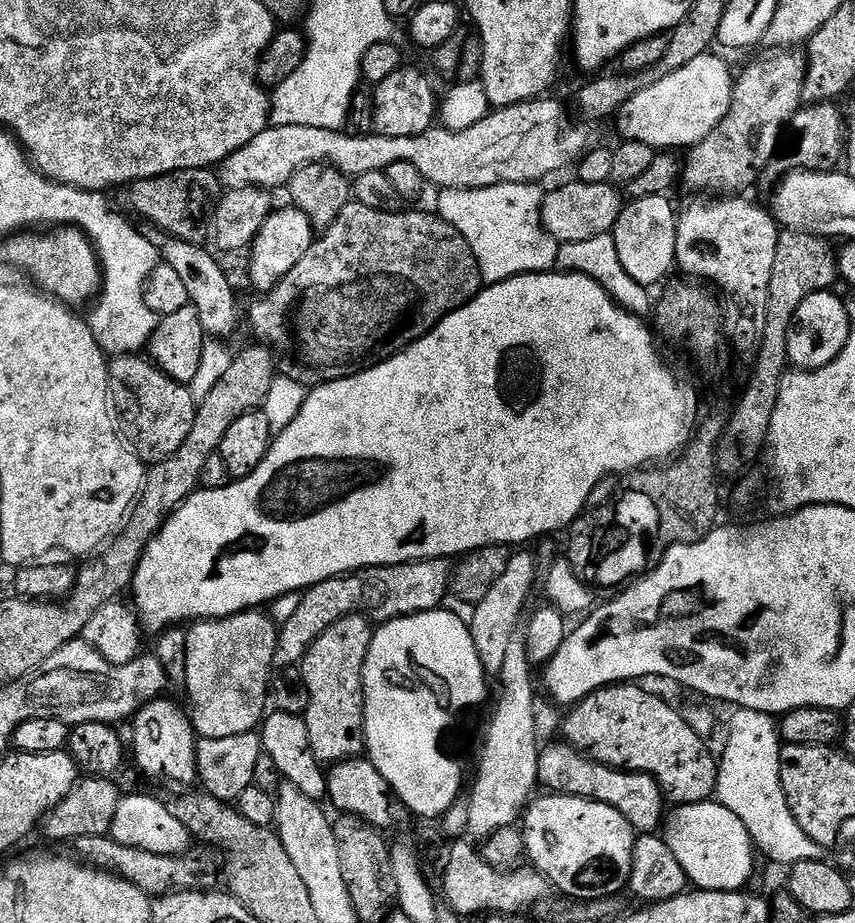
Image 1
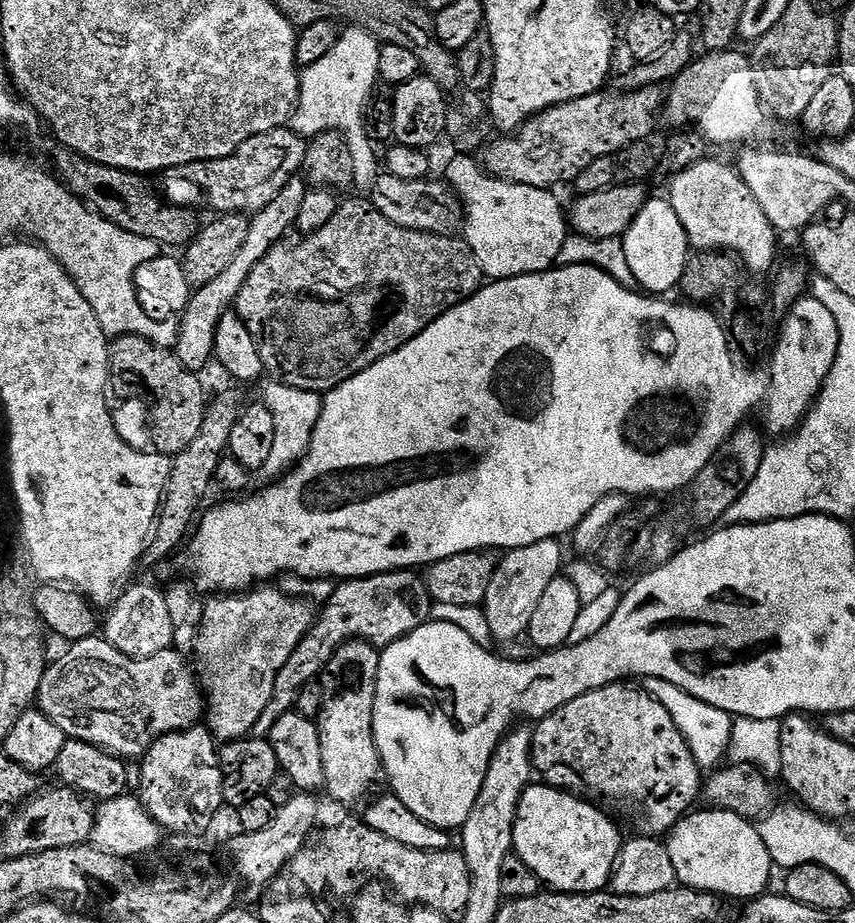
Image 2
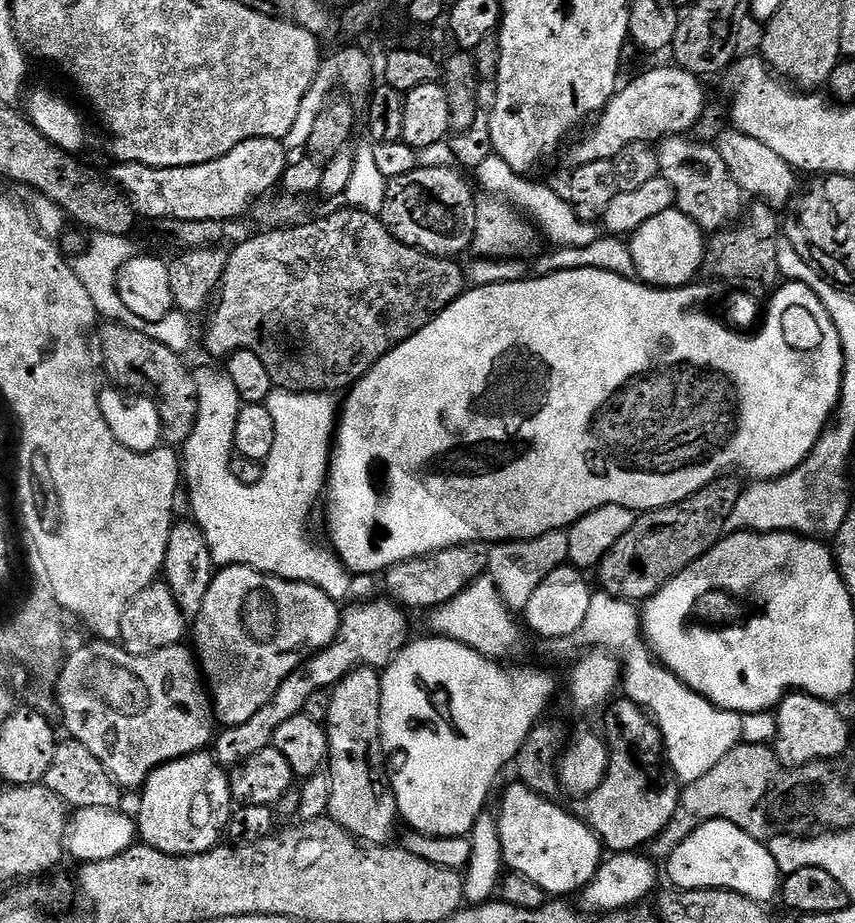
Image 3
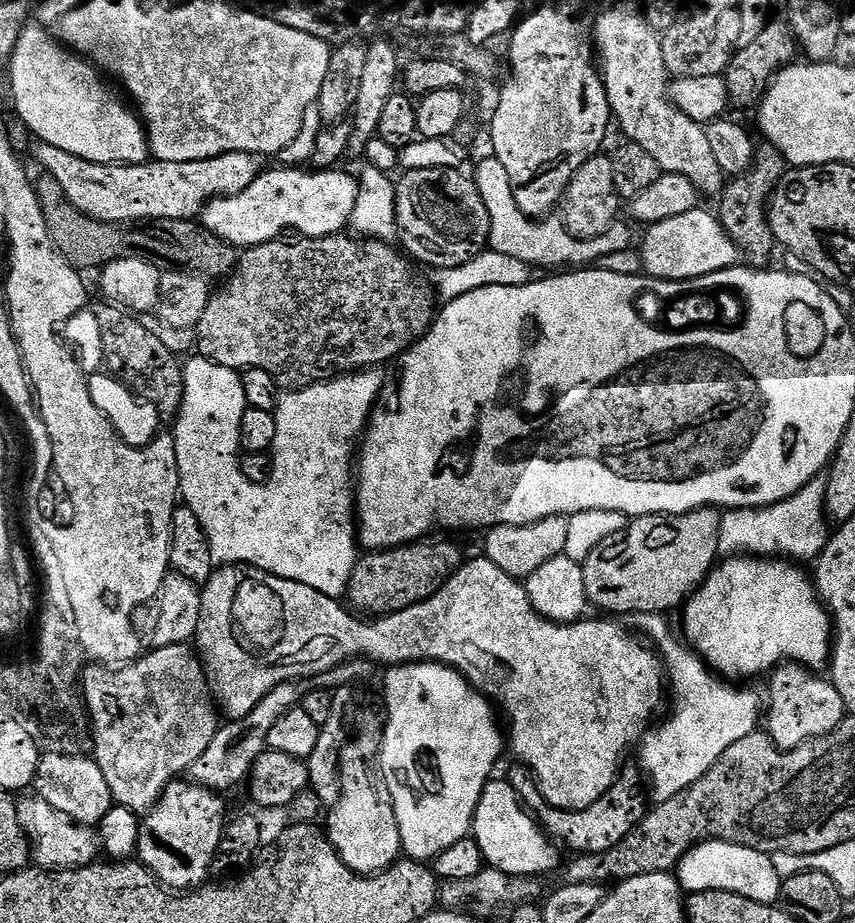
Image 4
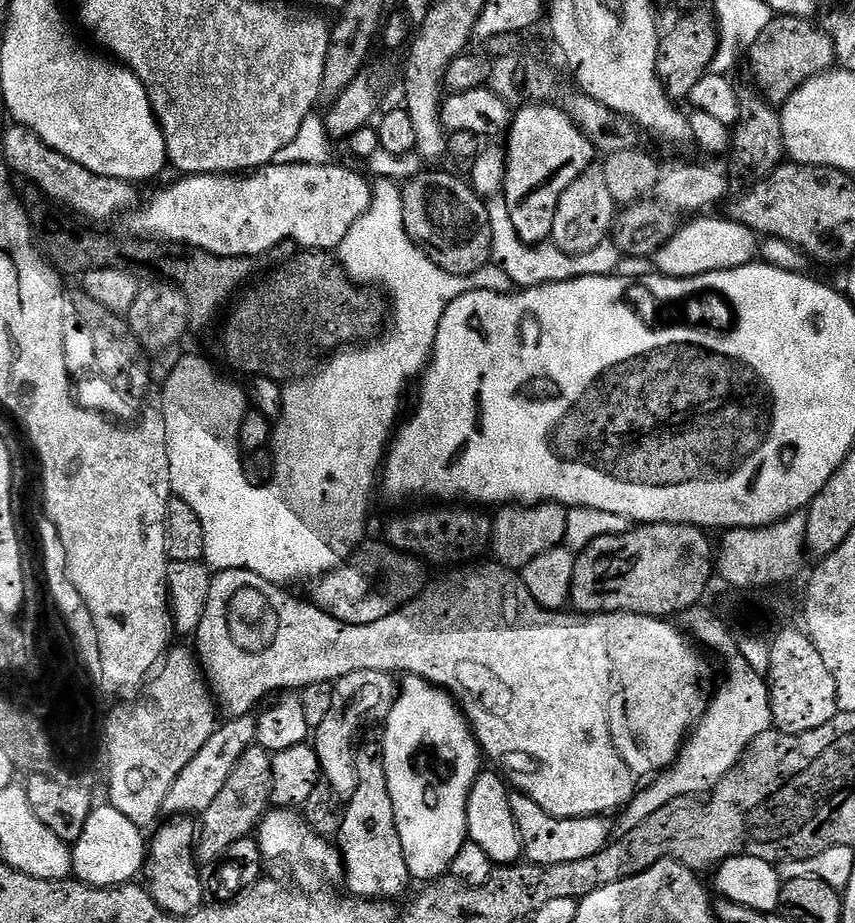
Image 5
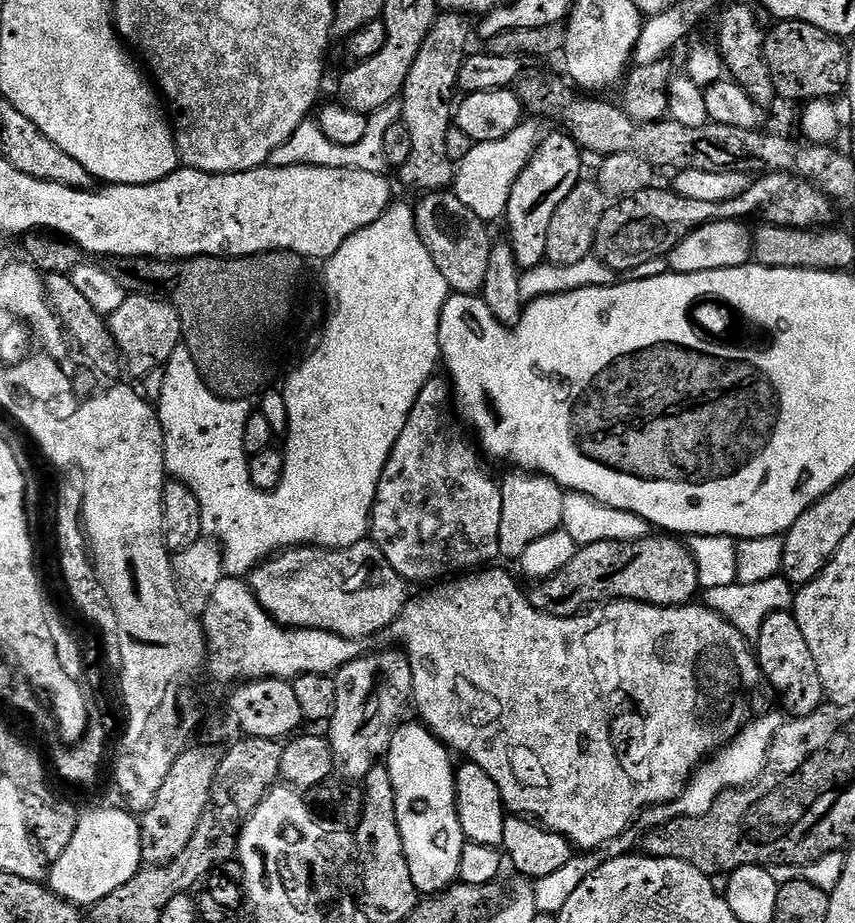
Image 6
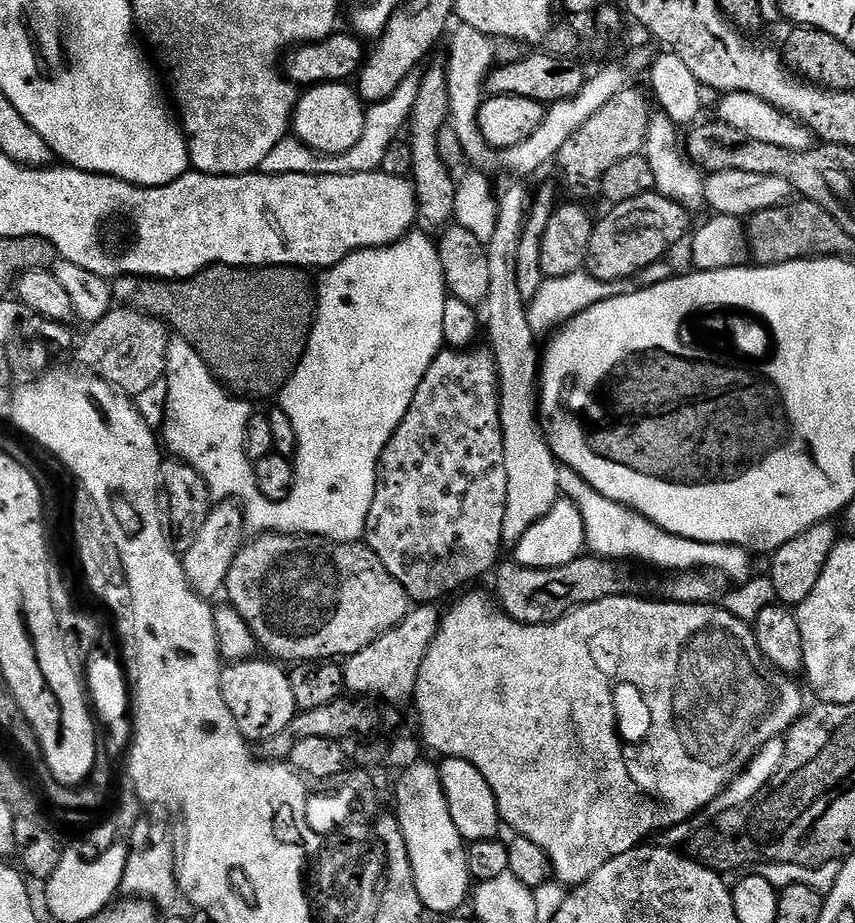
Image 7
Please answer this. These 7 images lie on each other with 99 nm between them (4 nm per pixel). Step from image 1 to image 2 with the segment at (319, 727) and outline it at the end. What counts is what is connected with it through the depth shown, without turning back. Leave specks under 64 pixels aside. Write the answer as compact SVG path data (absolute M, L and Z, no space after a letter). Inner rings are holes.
M349 640L336 651L334 658L330 658L318 680L324 688L324 701L318 717L324 788L340 804L356 804L363 796L371 797L372 787L382 780L380 751L374 738L374 702L379 665L380 652L374 645L367 644L364 640Z

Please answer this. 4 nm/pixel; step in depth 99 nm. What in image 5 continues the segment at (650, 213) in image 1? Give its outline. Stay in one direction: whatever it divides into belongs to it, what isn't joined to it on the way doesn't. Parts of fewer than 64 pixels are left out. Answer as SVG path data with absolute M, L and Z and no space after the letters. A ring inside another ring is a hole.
M692 218L688 225L677 227L676 233L668 239L665 244L659 248L654 257L655 261L655 271L662 276L678 276L678 277L686 277L686 276L701 276L702 274L706 274L707 272L725 272L727 268L741 268L742 266L746 266L747 264L753 263L757 259L758 256L758 236L757 233L753 232L751 228L746 224L741 224L739 220L730 220L727 218L721 218L721 220L700 220L704 218Z

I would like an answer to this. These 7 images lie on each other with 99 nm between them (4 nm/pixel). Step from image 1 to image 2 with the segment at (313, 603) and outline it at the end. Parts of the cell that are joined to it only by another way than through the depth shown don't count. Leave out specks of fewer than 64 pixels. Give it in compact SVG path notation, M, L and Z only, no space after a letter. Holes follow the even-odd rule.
M412 570L398 572L380 572L377 576L358 576L336 584L334 594L319 609L310 631L298 642L294 654L286 661L286 666L278 670L278 679L274 682L274 694L262 718L254 726L251 735L267 738L274 722L282 714L293 711L296 697L305 686L313 683L323 673L324 668L334 658L336 651L349 640L364 640L377 650L389 648L398 638L410 634L418 626L429 623L433 615L434 601L428 593L428 585L423 575Z

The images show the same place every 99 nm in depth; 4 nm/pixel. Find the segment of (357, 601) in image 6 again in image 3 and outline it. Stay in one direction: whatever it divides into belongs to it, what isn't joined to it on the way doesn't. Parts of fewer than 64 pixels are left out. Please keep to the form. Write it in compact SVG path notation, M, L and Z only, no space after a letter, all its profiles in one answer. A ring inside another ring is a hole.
M487 543L459 544L450 546L446 550L432 552L428 556L416 556L387 569L383 577L384 584L388 587L387 595L405 609L425 608L431 610L441 608L466 590L480 576L488 571L490 562L490 548Z

